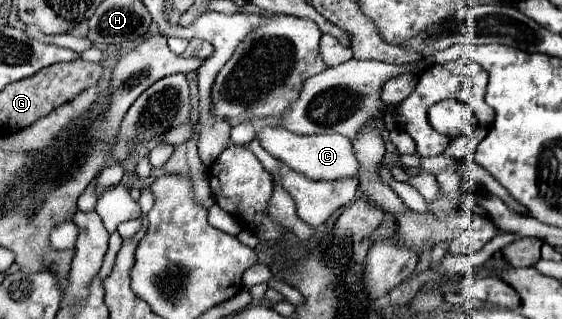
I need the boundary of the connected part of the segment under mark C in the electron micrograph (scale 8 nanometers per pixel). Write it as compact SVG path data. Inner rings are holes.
M262 127L256 133L260 145L290 169L306 175L308 179L340 179L354 177L358 173L358 161L352 151L352 143L342 135L298 135L284 127Z

